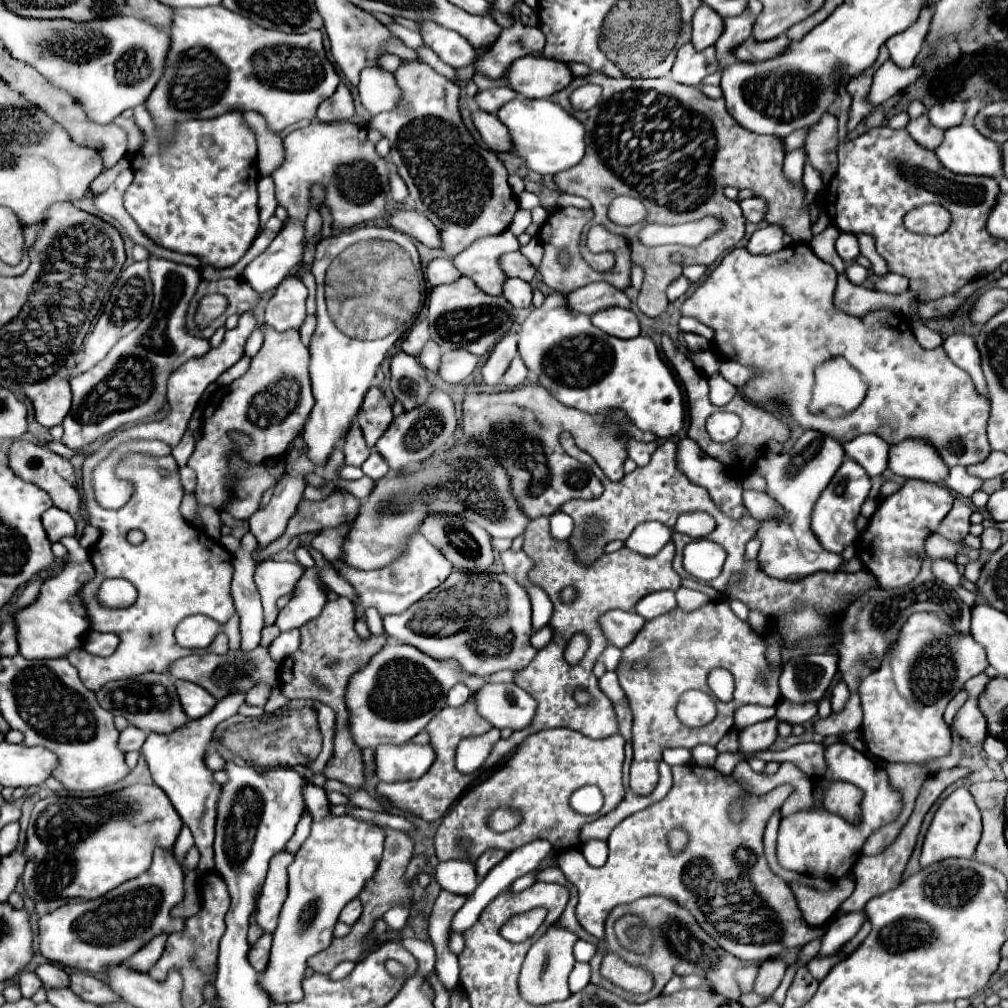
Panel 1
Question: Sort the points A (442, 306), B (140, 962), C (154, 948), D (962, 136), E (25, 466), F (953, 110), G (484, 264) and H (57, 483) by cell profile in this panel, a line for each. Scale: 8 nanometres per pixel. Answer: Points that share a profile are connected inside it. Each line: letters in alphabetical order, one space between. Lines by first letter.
A
B C
D
E H
F
G

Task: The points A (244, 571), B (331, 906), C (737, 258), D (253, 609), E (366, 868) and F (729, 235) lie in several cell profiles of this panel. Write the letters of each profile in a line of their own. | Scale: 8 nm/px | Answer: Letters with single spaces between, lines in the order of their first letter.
A D
B E
C
F

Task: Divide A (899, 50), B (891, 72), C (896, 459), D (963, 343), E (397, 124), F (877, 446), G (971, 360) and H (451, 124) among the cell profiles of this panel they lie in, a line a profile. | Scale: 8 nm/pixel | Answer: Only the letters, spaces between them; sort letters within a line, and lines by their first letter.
A
B
C
D G
E H
F

